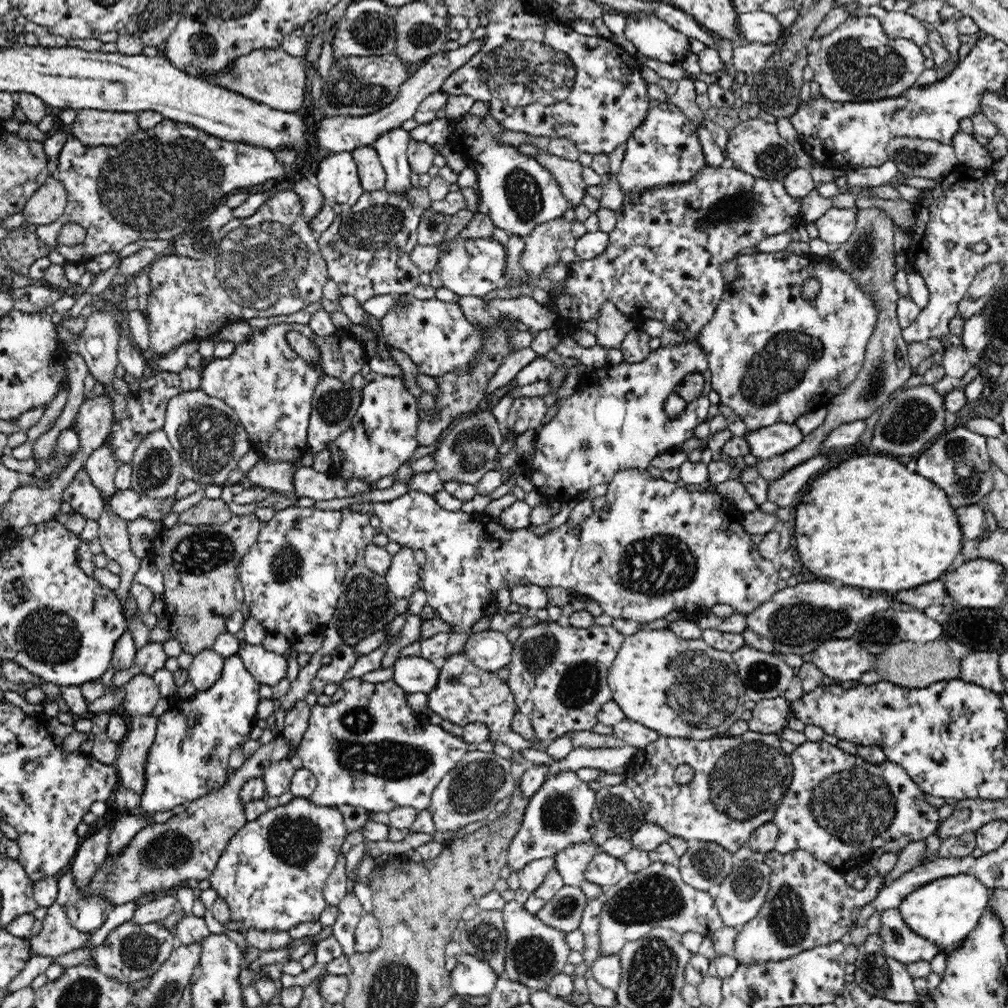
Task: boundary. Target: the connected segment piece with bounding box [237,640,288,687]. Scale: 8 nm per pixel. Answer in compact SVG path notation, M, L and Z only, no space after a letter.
M240 640L237 656L261 685L268 684L273 687L278 680L286 676L287 658L284 655L268 652L262 644L252 645Z

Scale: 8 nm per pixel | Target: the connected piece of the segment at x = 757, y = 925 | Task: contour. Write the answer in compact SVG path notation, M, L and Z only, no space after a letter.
M794 850L779 854L768 851L765 864L770 867L769 889L760 912L743 927L735 940L733 957L739 962L786 960L803 950L835 943L850 932L854 924L853 908L874 900L882 886L880 874L872 877L864 890L846 883L844 873L819 862L808 851Z

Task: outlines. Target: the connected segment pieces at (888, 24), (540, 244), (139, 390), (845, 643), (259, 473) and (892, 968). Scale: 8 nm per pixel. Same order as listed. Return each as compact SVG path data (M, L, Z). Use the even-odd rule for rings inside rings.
M874 5L856 11L853 16L866 14L879 18L888 38L908 39L920 47L928 42L929 25L912 15L906 14L906 11L887 11L881 5Z
M564 215L535 226L534 231L524 240L525 250L521 265L526 272L542 276L544 268L560 262L560 253L566 247L573 247L572 222Z
M162 371L148 380L140 382L127 397L127 417L111 426L111 444L114 456L119 464L131 462L137 446L142 439L152 431L160 430L164 426L165 412L168 401L183 391L178 373Z
M834 639L829 642L820 644L813 651L812 662L816 665L826 676L833 678L837 683L843 685L851 685L860 679L860 676L868 670L875 668L876 656L870 654L860 647L860 644L851 639Z
M259 457L255 465L246 472L246 476L258 489L264 488L276 493L294 490L294 472L296 467L291 462L264 460Z
M870 935L857 947L855 960L855 981L872 996L880 996L894 1002L927 1002L932 996L927 993L918 995L912 983L912 975L907 971L906 965L888 956L883 950L883 942L879 935Z

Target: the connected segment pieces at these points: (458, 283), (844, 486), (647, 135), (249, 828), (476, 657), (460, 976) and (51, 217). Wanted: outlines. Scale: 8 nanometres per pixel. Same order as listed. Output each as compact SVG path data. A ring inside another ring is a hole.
M456 237L447 252L439 258L435 271L441 276L443 286L461 297L481 297L502 287L506 253L503 245L494 238L467 240Z
M870 451L850 457L827 472L822 469L822 474L811 481L810 492L802 498L804 510L794 510L792 523L796 550L808 571L854 588L898 592L932 582L948 570L965 541L955 508L945 490L925 476L908 472L907 465L898 460Z
M668 100L652 107L647 118L632 132L631 138L625 143L624 161L616 174L622 190L625 193L642 192L644 188L650 188L650 186L692 181L693 177L707 165L697 136L697 128L696 122L690 121L678 106Z
M287 796L280 805L268 809L256 820L247 821L229 840L216 868L209 878L211 888L229 906L231 920L240 922L240 931L246 928L260 930L290 930L302 922L318 920L326 908L323 897L325 880L334 870L341 856L340 847L347 830L339 807L314 804L309 798Z
M488 629L471 634L465 654L474 666L488 672L496 672L510 664L513 644L503 632Z
M470 954L459 956L456 968L450 973L456 995L462 996L488 996L499 977L488 962Z
M53 175L25 204L23 210L25 225L42 226L56 222L64 214L66 204L67 190Z

